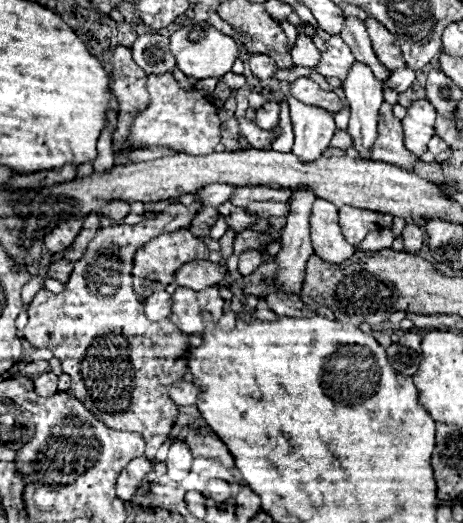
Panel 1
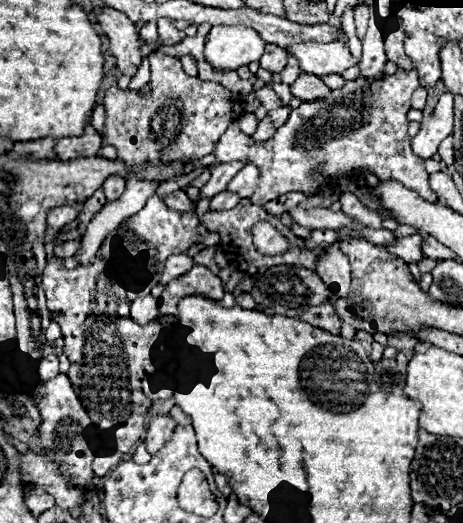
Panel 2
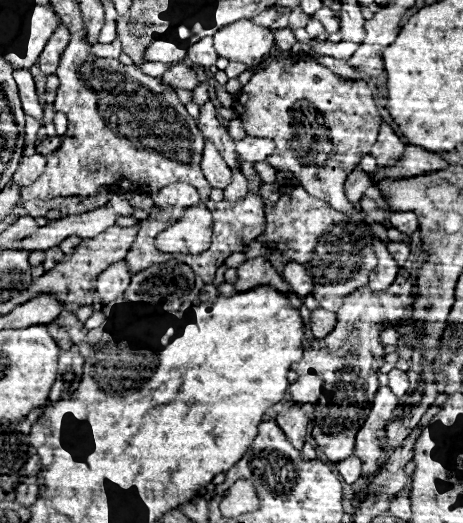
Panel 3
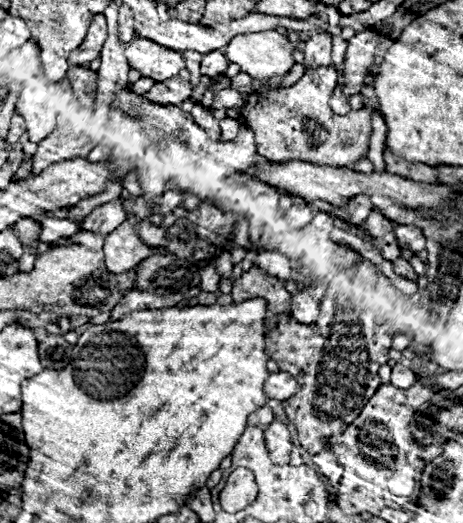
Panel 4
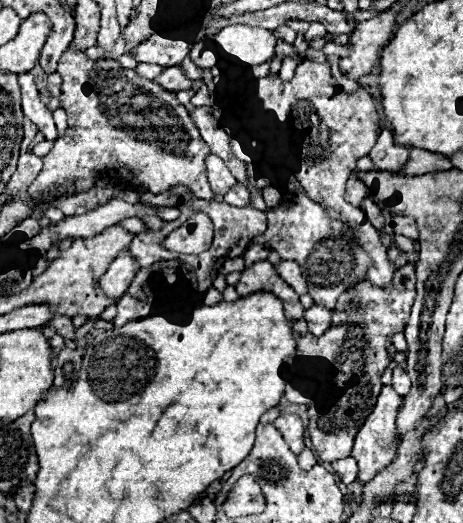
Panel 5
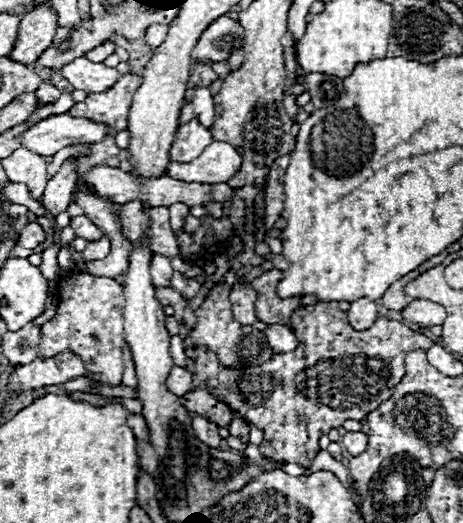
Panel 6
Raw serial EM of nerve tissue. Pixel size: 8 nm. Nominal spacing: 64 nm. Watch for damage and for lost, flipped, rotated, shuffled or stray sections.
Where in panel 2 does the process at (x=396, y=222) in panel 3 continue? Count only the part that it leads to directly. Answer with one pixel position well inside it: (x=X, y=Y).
(x=58, y=218)

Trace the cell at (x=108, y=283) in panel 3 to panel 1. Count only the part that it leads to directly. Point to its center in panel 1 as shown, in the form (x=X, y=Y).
(x=327, y=242)

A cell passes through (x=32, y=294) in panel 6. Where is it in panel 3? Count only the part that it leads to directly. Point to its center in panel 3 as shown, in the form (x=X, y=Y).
(x=244, y=42)

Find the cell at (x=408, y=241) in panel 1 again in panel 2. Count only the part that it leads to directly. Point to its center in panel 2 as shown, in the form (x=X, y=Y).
(x=432, y=248)

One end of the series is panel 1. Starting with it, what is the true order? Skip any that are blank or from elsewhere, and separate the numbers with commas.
1, 6, 4, 2, 5, 3

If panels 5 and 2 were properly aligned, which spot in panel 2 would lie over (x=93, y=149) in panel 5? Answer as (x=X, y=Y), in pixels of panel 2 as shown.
(x=378, y=160)

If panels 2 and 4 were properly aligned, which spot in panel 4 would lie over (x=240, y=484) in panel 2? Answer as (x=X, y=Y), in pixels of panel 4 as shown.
(x=196, y=478)

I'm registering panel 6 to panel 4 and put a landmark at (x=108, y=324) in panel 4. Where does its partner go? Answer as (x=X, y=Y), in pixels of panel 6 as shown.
(x=298, y=146)

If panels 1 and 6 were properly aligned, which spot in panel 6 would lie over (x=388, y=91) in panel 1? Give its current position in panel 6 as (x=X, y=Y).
(x=59, y=107)

